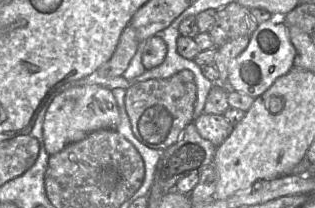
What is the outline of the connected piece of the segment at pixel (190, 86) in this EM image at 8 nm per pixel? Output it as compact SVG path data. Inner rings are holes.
M182 70L169 78L131 83L125 106L135 137L149 148L164 151L175 144L187 125L194 121L197 88L194 75Z

